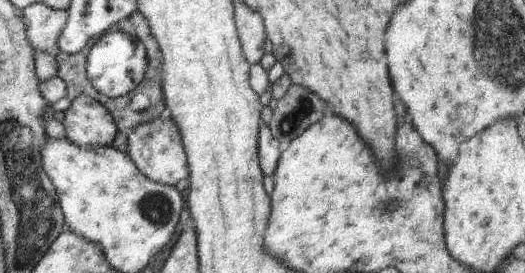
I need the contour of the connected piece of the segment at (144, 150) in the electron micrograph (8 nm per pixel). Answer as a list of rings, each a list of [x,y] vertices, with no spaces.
[[[167,114],[154,121],[139,125],[134,129],[124,131],[128,136],[127,154],[131,156],[138,168],[145,176],[161,183],[175,186],[178,181],[188,179],[189,163],[178,125]]]

